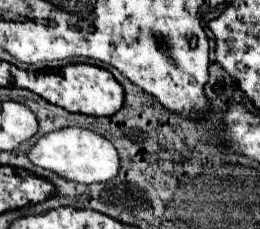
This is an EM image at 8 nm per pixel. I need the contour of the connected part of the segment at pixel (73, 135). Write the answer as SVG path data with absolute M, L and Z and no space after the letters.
M67 127L43 135L31 149L27 149L27 157L35 167L49 169L67 181L85 185L109 181L119 173L119 155L113 143L89 129L79 127Z

